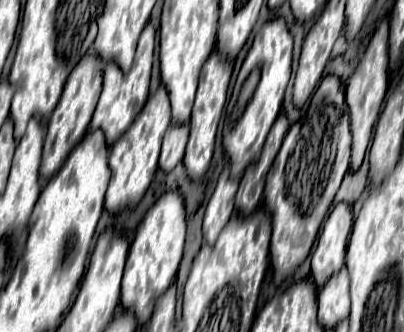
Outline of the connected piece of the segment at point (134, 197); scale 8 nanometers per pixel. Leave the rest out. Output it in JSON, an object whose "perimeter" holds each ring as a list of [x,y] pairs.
{"perimeter":[[[164,83],[158,85],[158,89],[154,91],[154,95],[148,97],[146,105],[142,107],[142,113],[138,113],[138,117],[132,121],[130,129],[126,129],[126,133],[122,133],[122,137],[110,145],[110,155],[108,155],[108,165],[112,171],[110,177],[110,185],[106,191],[106,209],[110,213],[116,213],[124,207],[134,207],[142,195],[146,193],[154,171],[158,169],[158,155],[160,155],[160,143],[162,143],[162,135],[170,123],[170,103],[168,103],[168,91],[164,87]]]}

